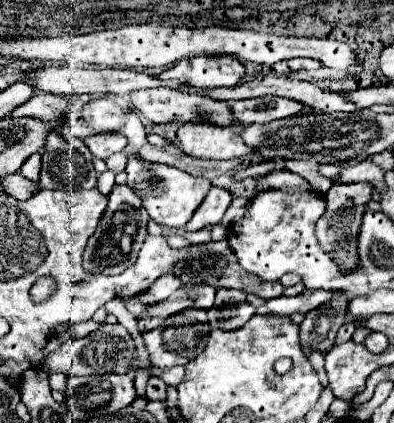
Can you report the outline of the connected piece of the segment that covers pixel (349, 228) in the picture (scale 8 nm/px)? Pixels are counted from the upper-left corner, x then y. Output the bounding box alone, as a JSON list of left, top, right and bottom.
[316,184,372,272]

